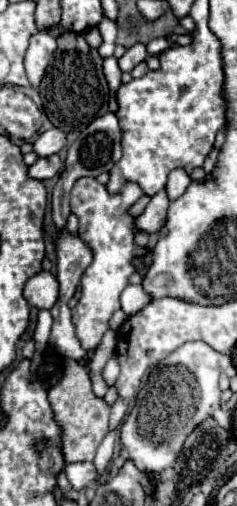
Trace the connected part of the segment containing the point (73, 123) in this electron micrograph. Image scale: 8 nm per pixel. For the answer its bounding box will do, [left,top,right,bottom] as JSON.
[39,32,109,134]

